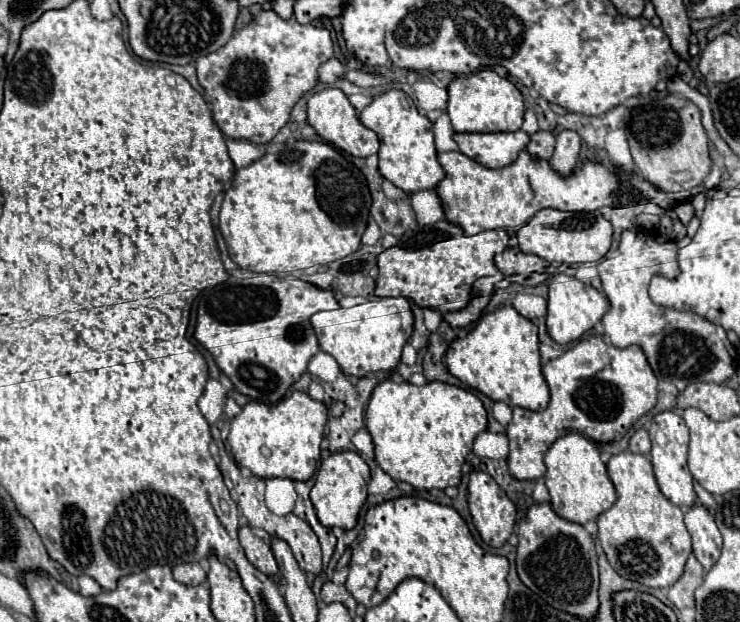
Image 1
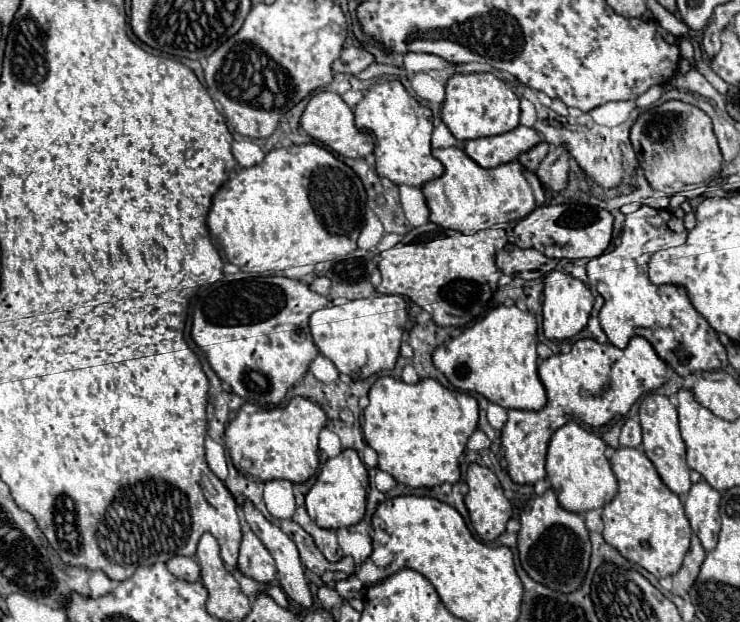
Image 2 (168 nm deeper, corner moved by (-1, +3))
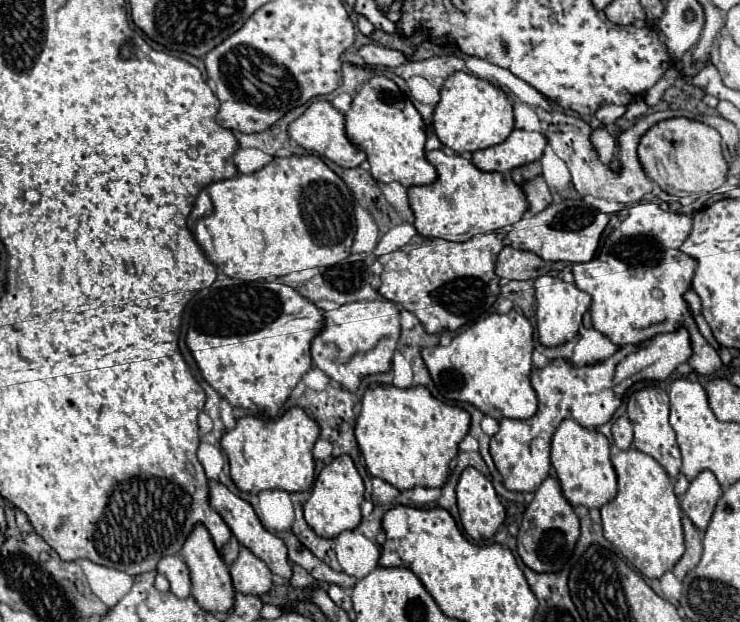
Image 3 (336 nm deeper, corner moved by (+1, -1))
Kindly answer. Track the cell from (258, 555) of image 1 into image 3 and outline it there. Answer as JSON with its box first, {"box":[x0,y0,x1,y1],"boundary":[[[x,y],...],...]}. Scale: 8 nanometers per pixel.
{"box":[230,547,272,595],"boundary":[[[248,547],[240,549],[238,559],[230,565],[234,589],[240,593],[264,595],[272,587],[272,573],[268,565],[258,559]]]}

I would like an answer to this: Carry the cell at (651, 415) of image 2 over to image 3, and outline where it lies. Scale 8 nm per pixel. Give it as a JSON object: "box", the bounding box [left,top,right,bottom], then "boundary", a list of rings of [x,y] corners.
{"box":[628,387,680,479],"boundary":[[[646,387],[628,397],[628,419],[634,427],[634,447],[646,455],[652,455],[668,473],[670,479],[678,479],[680,475],[680,449],[676,445],[674,429],[668,423],[670,407],[668,407],[668,393],[662,387]]]}

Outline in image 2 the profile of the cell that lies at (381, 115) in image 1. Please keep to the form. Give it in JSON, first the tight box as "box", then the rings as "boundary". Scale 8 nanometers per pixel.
{"box":[354,79,444,187],"boundary":[[[398,79],[368,89],[364,99],[354,107],[354,123],[374,137],[376,171],[380,177],[388,177],[396,185],[422,187],[444,173],[442,163],[432,157],[432,111],[420,105]]]}

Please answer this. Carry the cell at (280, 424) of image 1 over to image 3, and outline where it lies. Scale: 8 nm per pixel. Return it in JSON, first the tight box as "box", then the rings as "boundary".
{"box":[220,407,320,493],"boundary":[[[292,407],[280,419],[260,419],[246,415],[236,421],[232,431],[220,439],[230,461],[230,477],[242,491],[260,493],[264,489],[284,489],[288,493],[306,491],[314,483],[312,447],[320,437],[320,425],[304,409]]]}

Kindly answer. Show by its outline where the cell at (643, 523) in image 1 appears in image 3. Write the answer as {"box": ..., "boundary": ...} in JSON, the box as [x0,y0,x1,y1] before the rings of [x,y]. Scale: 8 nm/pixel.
{"box":[600,446,684,579],"boundary":[[[633,446],[619,452],[611,457],[618,475],[618,495],[600,509],[604,537],[636,571],[650,579],[660,579],[684,555],[682,509],[670,477],[656,459]]]}

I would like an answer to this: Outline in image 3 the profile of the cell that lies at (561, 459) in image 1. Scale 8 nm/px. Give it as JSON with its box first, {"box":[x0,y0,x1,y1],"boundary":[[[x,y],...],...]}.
{"box":[550,419,616,509],"boundary":[[[564,419],[552,437],[550,461],[570,505],[600,509],[616,497],[616,473],[610,463],[610,443],[596,429],[584,429],[574,419]]]}

